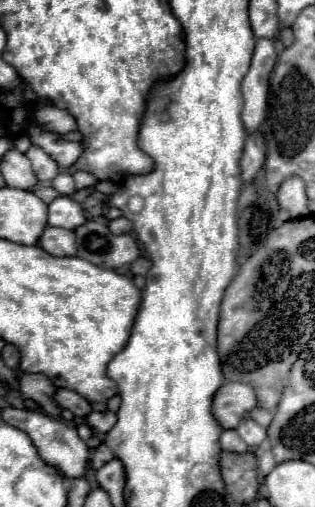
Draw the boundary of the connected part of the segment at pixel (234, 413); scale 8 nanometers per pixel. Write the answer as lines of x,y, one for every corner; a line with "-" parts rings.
223,383
213,397
213,417
221,429
235,429
243,413
255,409
257,399
245,383

